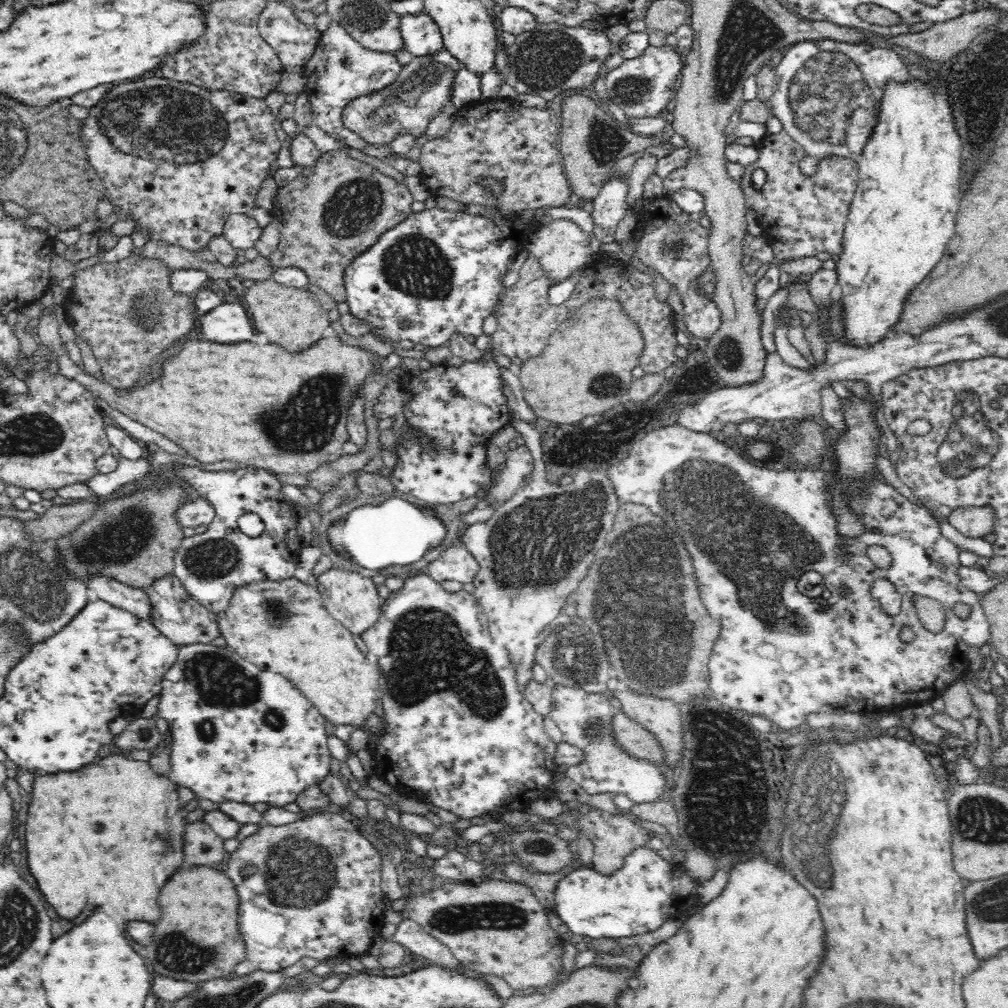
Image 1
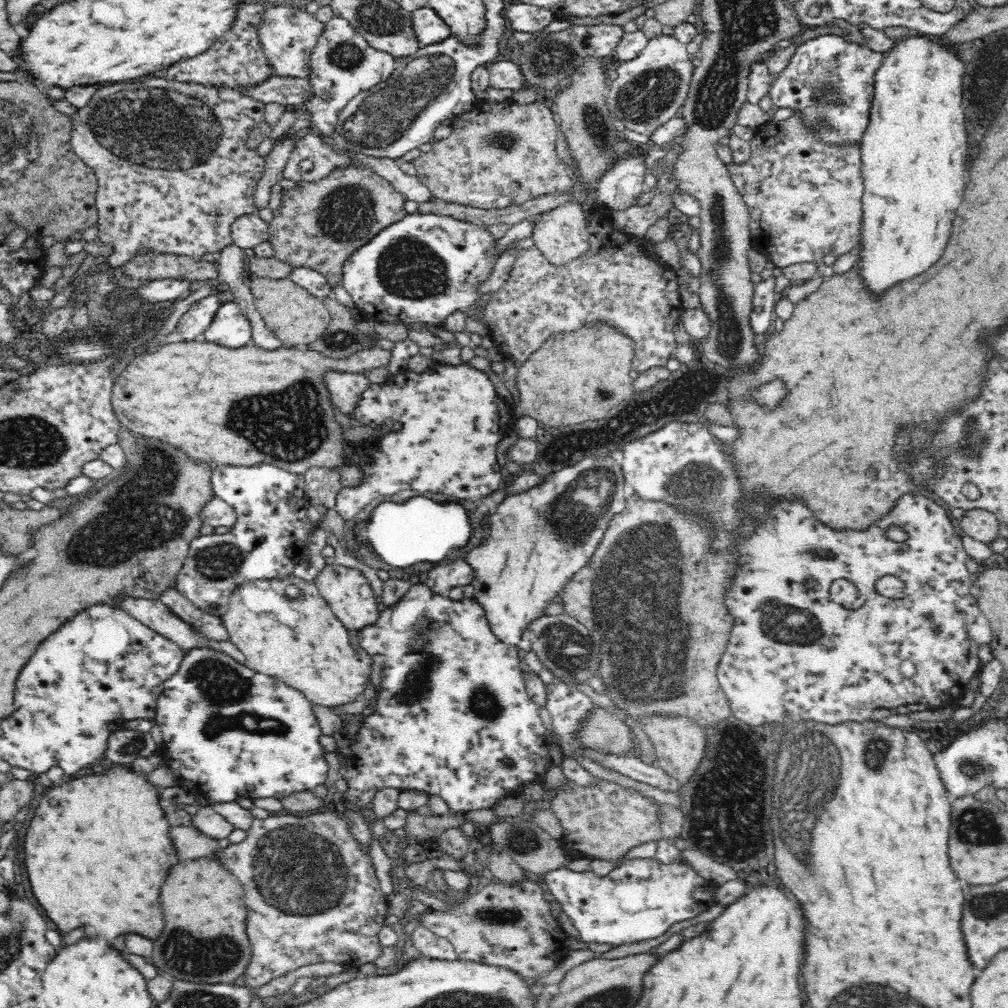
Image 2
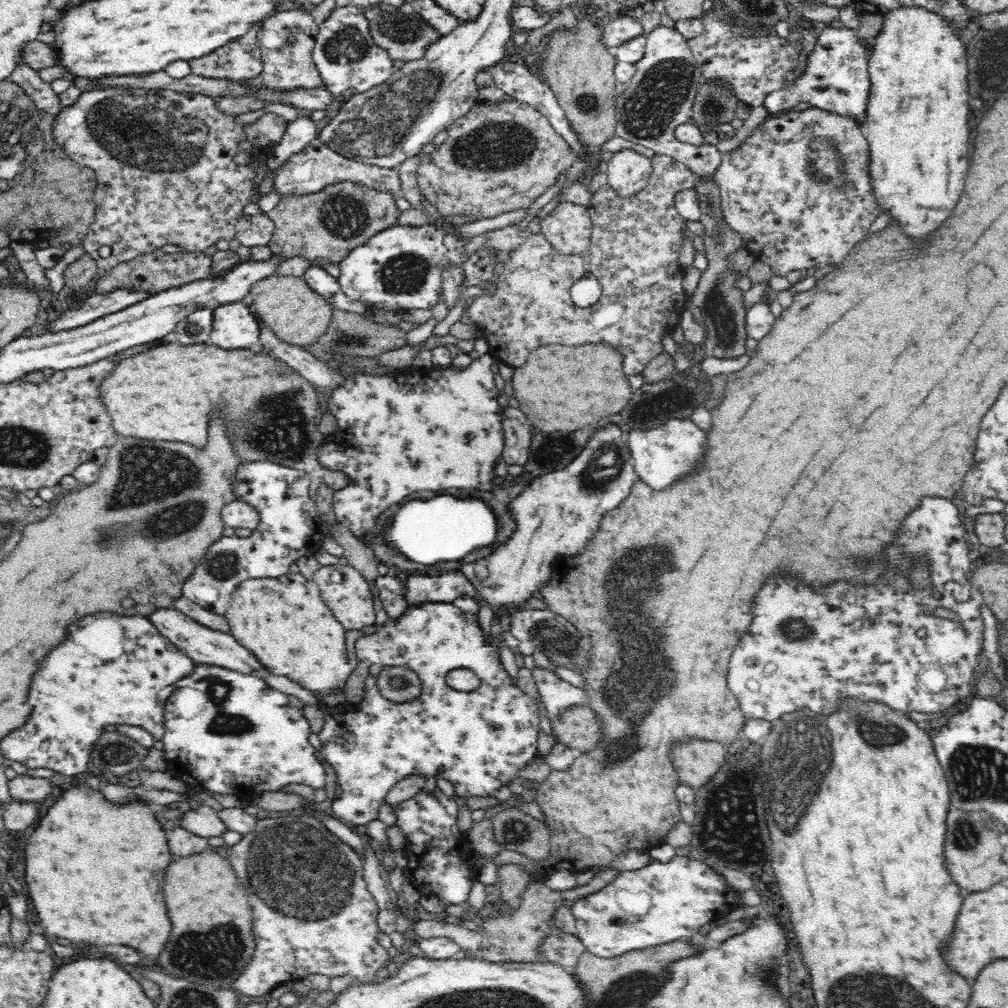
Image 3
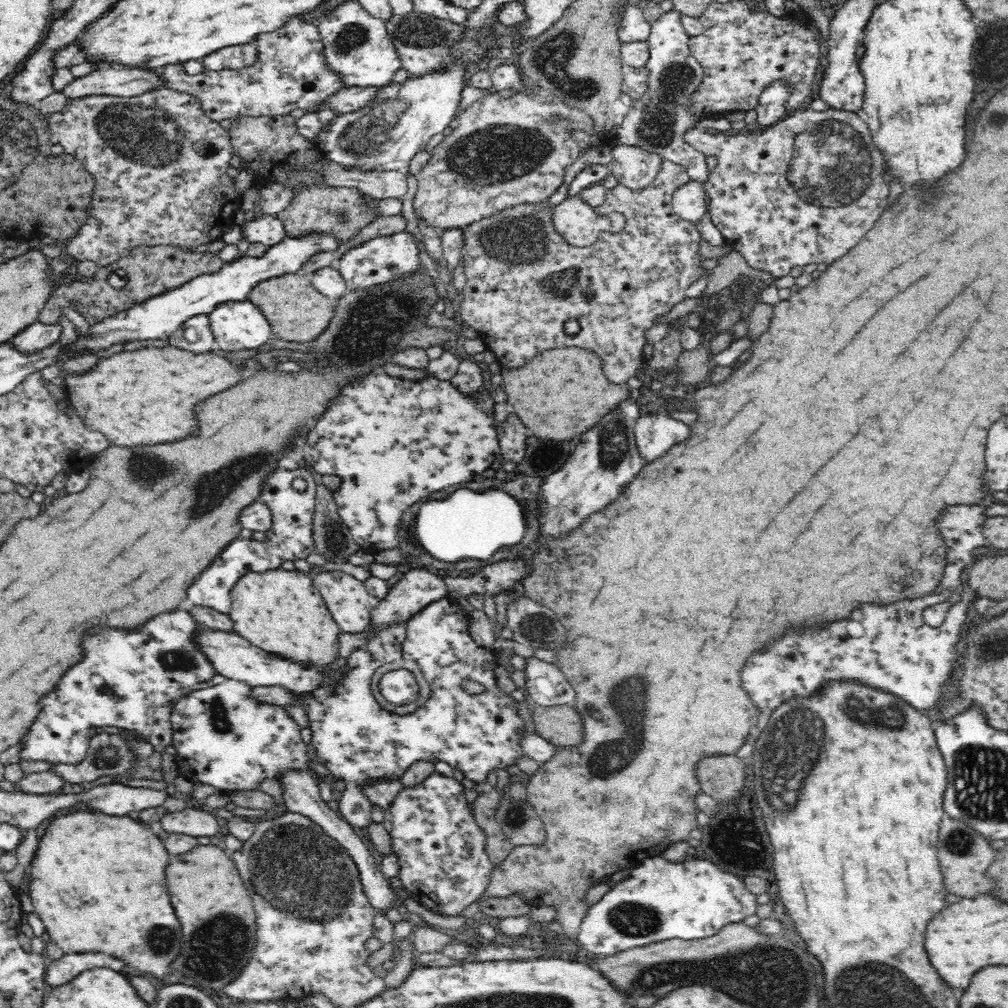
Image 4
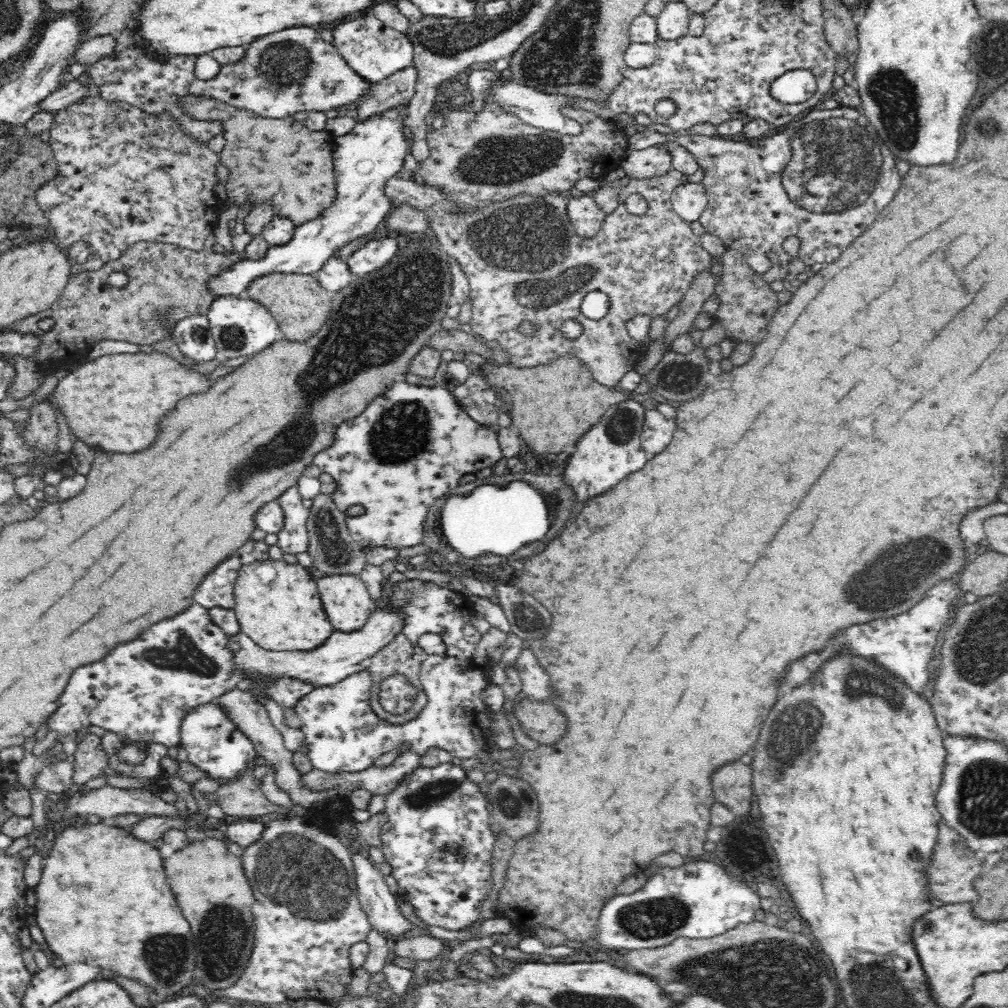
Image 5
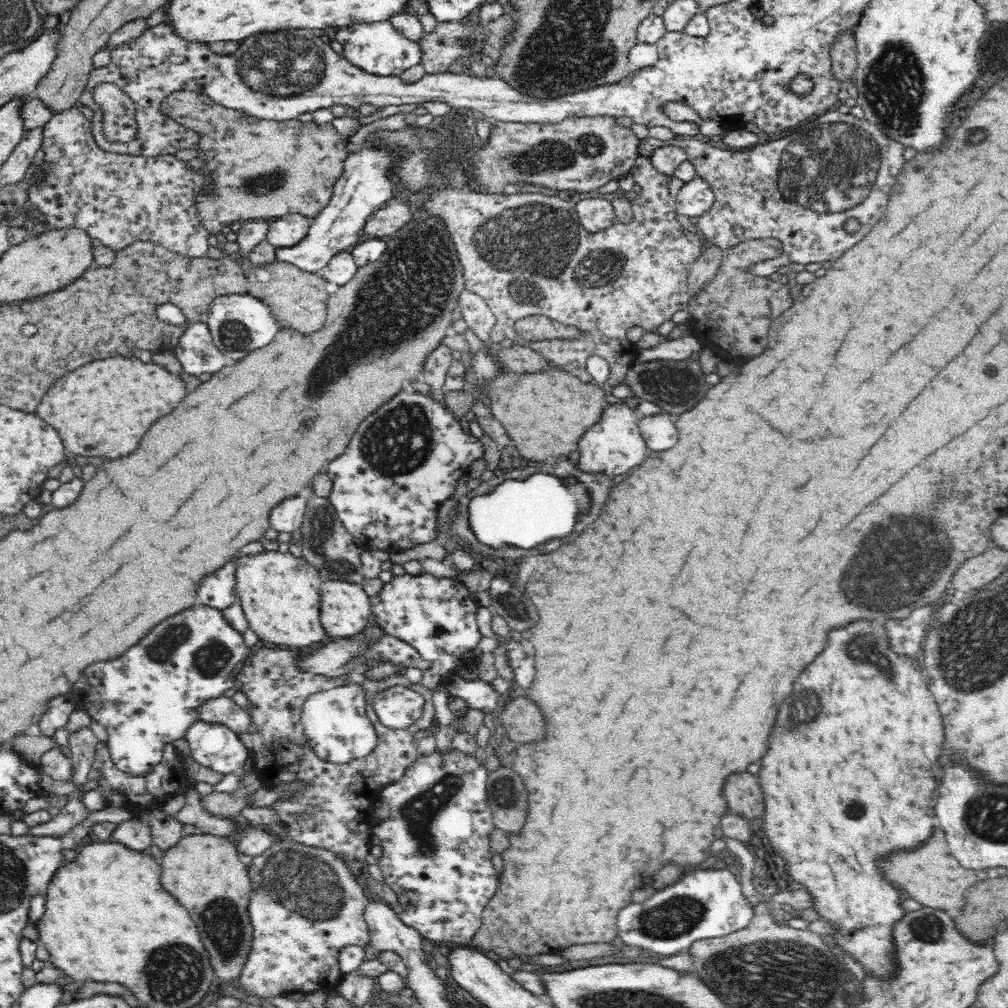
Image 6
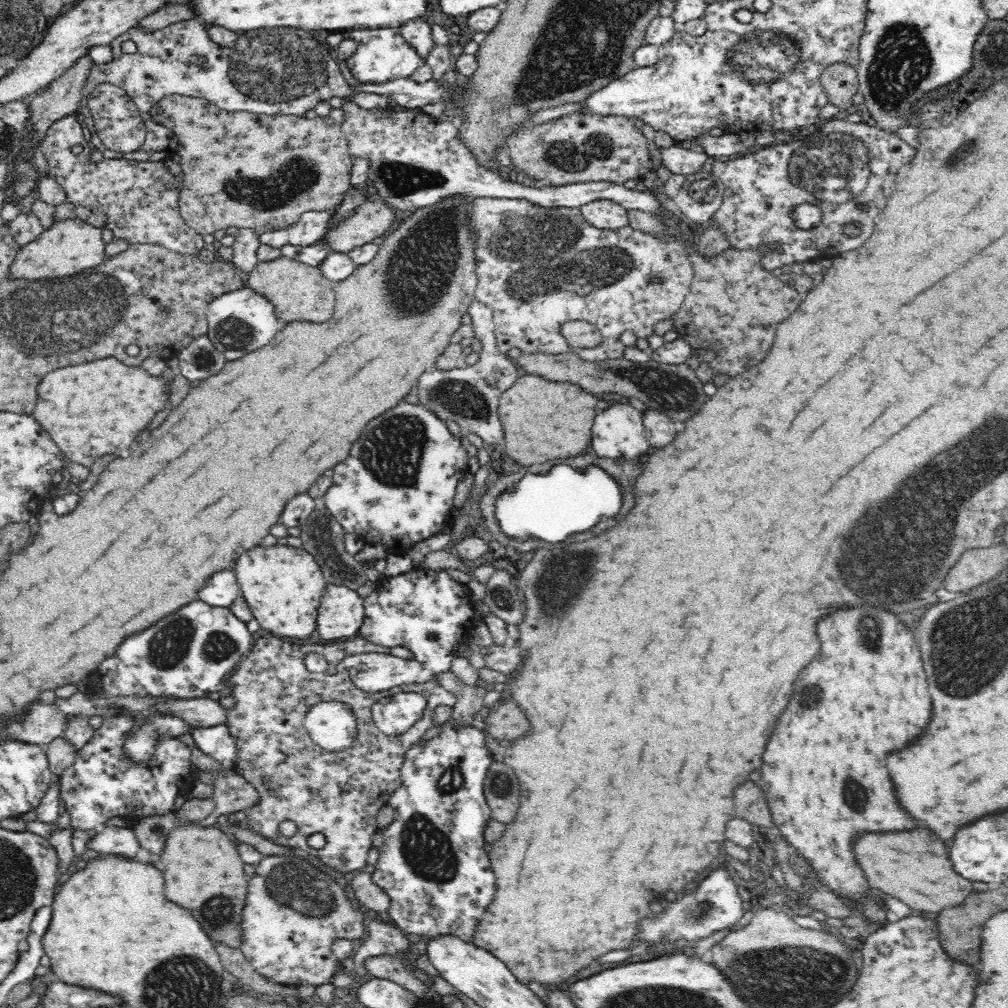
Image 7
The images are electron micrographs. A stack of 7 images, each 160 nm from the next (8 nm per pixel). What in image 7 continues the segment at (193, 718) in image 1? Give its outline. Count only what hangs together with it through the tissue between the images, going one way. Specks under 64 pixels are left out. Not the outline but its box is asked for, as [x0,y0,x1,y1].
[192,725,238,771]

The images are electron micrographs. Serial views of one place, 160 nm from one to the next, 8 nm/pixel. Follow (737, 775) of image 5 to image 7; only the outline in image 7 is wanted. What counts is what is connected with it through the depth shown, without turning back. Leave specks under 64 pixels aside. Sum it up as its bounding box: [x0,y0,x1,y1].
[734,780,772,826]

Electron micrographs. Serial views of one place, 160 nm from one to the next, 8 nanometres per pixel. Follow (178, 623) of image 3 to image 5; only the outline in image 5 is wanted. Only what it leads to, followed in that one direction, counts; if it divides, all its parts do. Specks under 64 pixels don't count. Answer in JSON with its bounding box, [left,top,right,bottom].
[225,603,408,690]

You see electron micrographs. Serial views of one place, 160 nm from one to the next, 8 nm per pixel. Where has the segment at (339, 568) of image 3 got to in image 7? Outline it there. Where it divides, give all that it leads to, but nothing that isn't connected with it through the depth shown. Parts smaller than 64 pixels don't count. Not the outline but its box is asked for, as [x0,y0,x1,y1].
[316,583,364,641]

